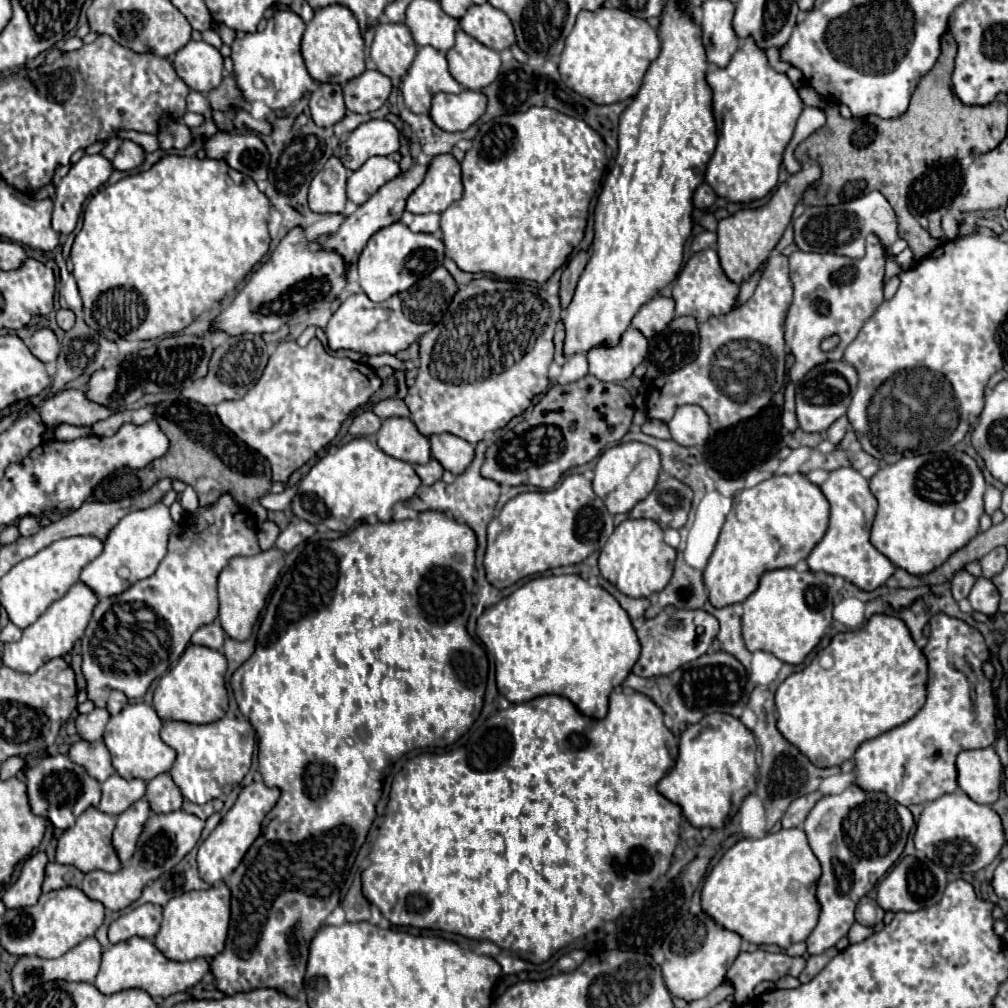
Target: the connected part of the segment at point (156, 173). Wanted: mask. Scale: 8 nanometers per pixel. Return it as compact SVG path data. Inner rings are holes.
M164 156L150 170L126 176L118 180L116 184L108 184L102 190L98 190L98 194L90 198L84 210L84 224L82 224L82 230L74 238L72 254L70 254L70 260L74 266L72 274L78 282L78 290L84 302L86 324L94 328L96 332L100 332L100 336L104 336L106 340L117 340L119 351L127 356L134 352L135 343L160 338L164 334L176 334L182 328L186 328L196 316L200 316L204 310L210 310L212 302L220 302L228 292L232 292L238 286L238 282L242 282L246 274L254 268L254 264L258 264L262 256L268 252L268 246L270 246L268 222L272 216L272 210L276 208L266 198L266 186L268 186L268 178L262 182L254 182L250 176L244 176L242 172L236 172L234 168L224 164L224 160Z

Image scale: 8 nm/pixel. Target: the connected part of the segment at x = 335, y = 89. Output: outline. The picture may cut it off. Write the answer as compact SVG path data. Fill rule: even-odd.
M318 84L310 98L310 112L316 126L332 126L344 118L346 106L338 84Z

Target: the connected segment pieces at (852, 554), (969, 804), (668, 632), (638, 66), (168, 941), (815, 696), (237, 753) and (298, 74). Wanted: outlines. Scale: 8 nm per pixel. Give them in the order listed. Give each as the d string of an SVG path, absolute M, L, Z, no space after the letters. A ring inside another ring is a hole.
M838 468L830 472L830 478L820 488L830 502L830 526L808 556L810 570L838 574L862 590L874 590L882 586L894 574L896 566L870 544L870 526L876 516L876 498L868 488L868 480L854 468Z
M962 790L944 794L928 802L920 814L914 834L916 850L924 852L932 862L950 874L968 874L988 866L1004 844L1004 830L1000 816L986 804L974 802Z
M668 606L658 616L644 620L644 624L638 628L642 654L640 654L638 662L634 664L632 672L642 678L666 676L666 674L674 672L676 668L684 666L686 662L696 660L702 654L706 654L706 650L710 648L716 634L718 634L718 620L712 614L708 614L700 608L686 610L686 608Z
M598 8L594 12L578 14L576 24L566 38L558 70L564 84L580 96L594 104L614 104L636 96L648 66L658 54L660 38L646 20L624 10Z
M224 882L210 886L208 890L184 892L182 896L172 898L164 906L164 920L160 932L154 938L156 948L168 960L194 960L194 958L212 958L224 950L226 936L230 926L230 890Z
M874 614L860 630L838 632L818 656L830 656L832 666L822 668L820 660L814 658L804 670L788 676L776 690L776 708L780 734L820 768L840 766L844 760L850 760L862 742L904 724L926 702L928 660L924 660L924 652L914 644L904 620L896 616Z
M230 715L204 726L166 720L162 724L160 738L176 750L176 760L170 768L170 776L180 788L182 796L194 804L206 804L218 798L218 790L240 784L246 772L250 770L256 742L254 728L250 726L248 719Z
M278 10L262 32L244 34L232 42L232 62L234 62L234 78L236 86L242 92L244 100L254 102L260 100L272 110L290 108L298 102L304 92L312 90L314 80L308 74L302 54L300 54L300 38L304 34L304 22L292 10Z

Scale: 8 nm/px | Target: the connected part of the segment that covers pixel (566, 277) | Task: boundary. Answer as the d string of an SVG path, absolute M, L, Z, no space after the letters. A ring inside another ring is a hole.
M578 252L578 258L572 258L568 262L568 266L564 268L562 280L560 280L560 306L562 306L562 310L568 308L572 296L574 296L576 282L580 278L584 266L586 266L586 252Z

